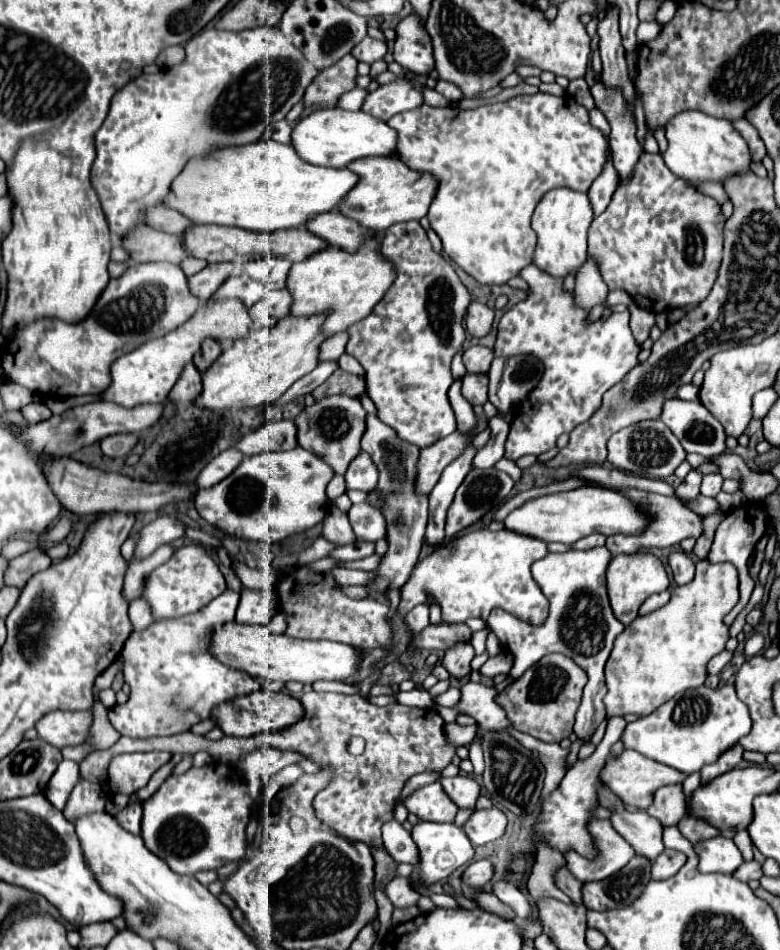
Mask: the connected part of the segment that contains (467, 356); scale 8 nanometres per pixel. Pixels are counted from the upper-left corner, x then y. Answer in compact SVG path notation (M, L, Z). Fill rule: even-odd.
M472 345L462 355L462 361L468 373L486 373L490 369L492 359L494 359L492 349L482 347L482 345Z

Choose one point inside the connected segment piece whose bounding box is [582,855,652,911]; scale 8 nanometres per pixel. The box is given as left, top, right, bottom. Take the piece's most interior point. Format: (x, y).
(622, 888)

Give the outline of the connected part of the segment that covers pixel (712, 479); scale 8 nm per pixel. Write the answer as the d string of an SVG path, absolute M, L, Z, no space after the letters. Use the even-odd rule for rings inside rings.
M708 473L708 475L704 475L700 493L702 495L708 495L708 497L716 497L716 493L722 489L722 481L724 479L722 479L720 473Z

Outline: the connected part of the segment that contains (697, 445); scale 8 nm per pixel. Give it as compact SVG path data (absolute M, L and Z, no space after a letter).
M678 397L666 399L660 421L680 439L686 453L710 457L726 451L724 427L700 401L684 401Z

